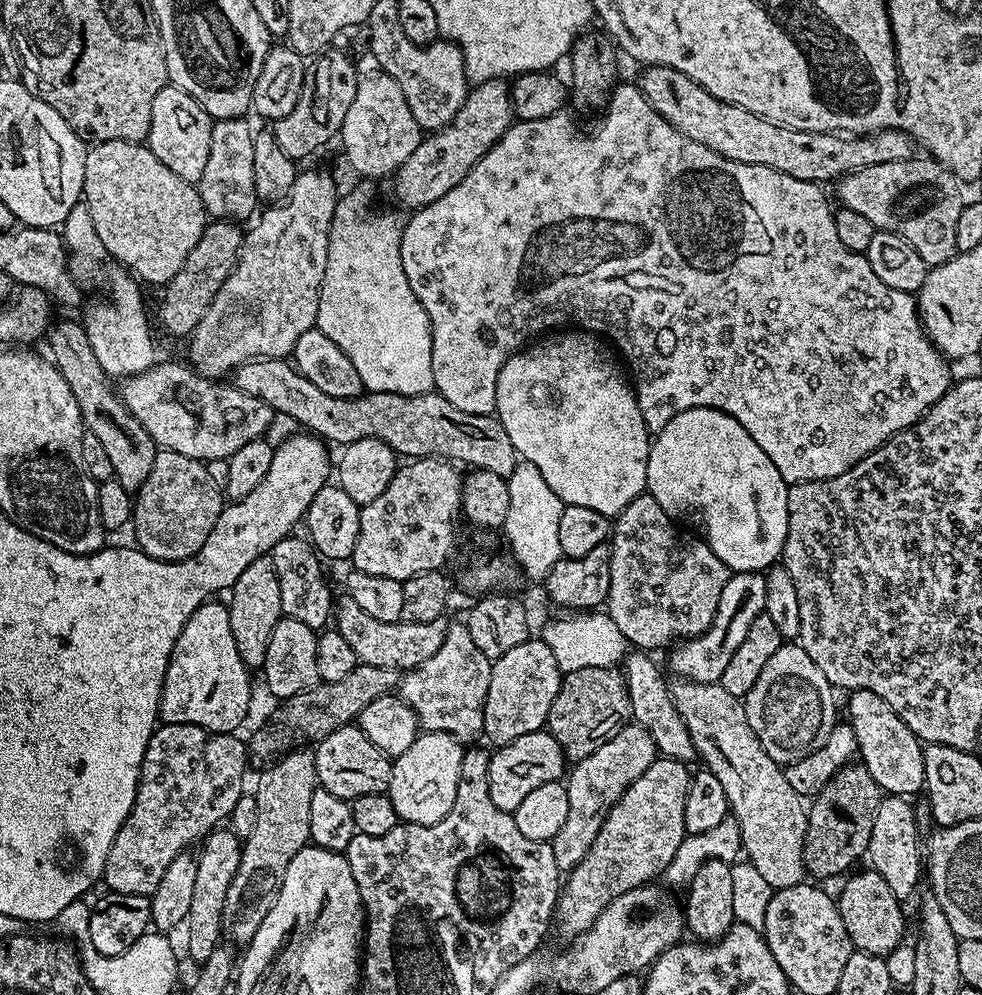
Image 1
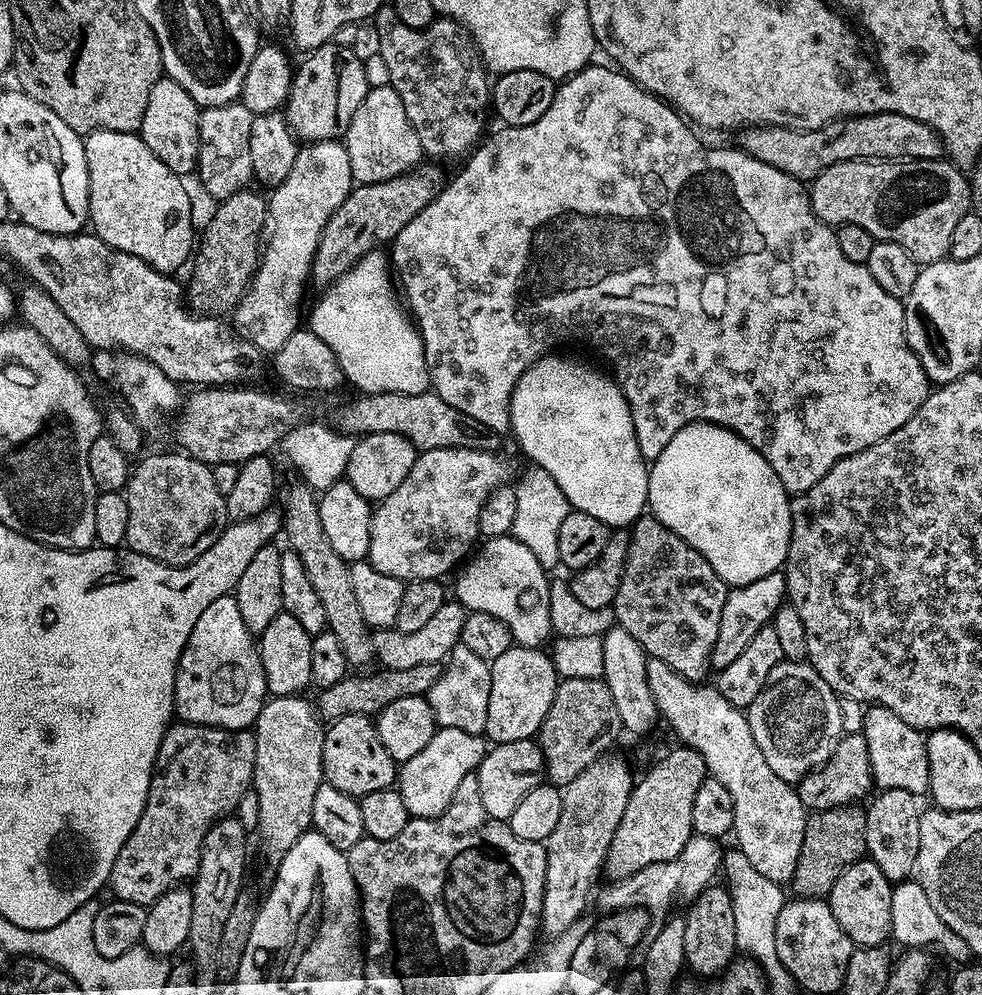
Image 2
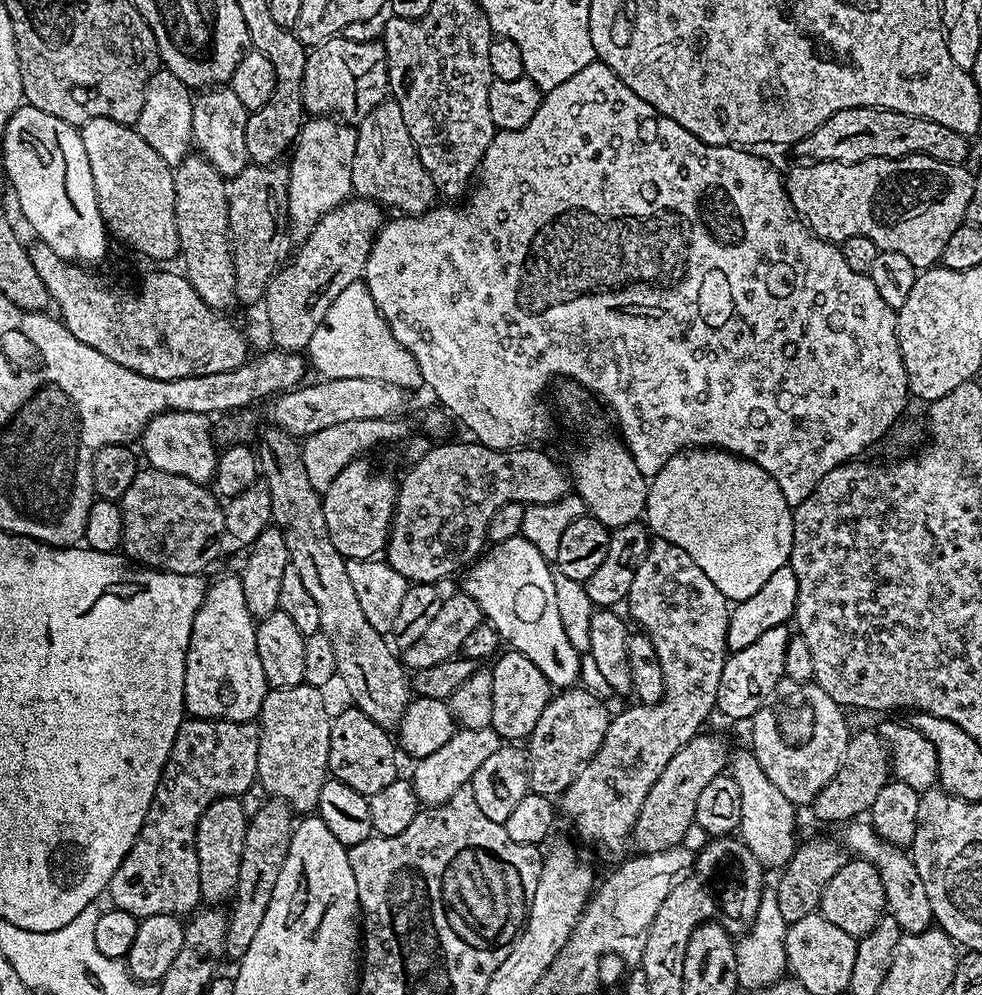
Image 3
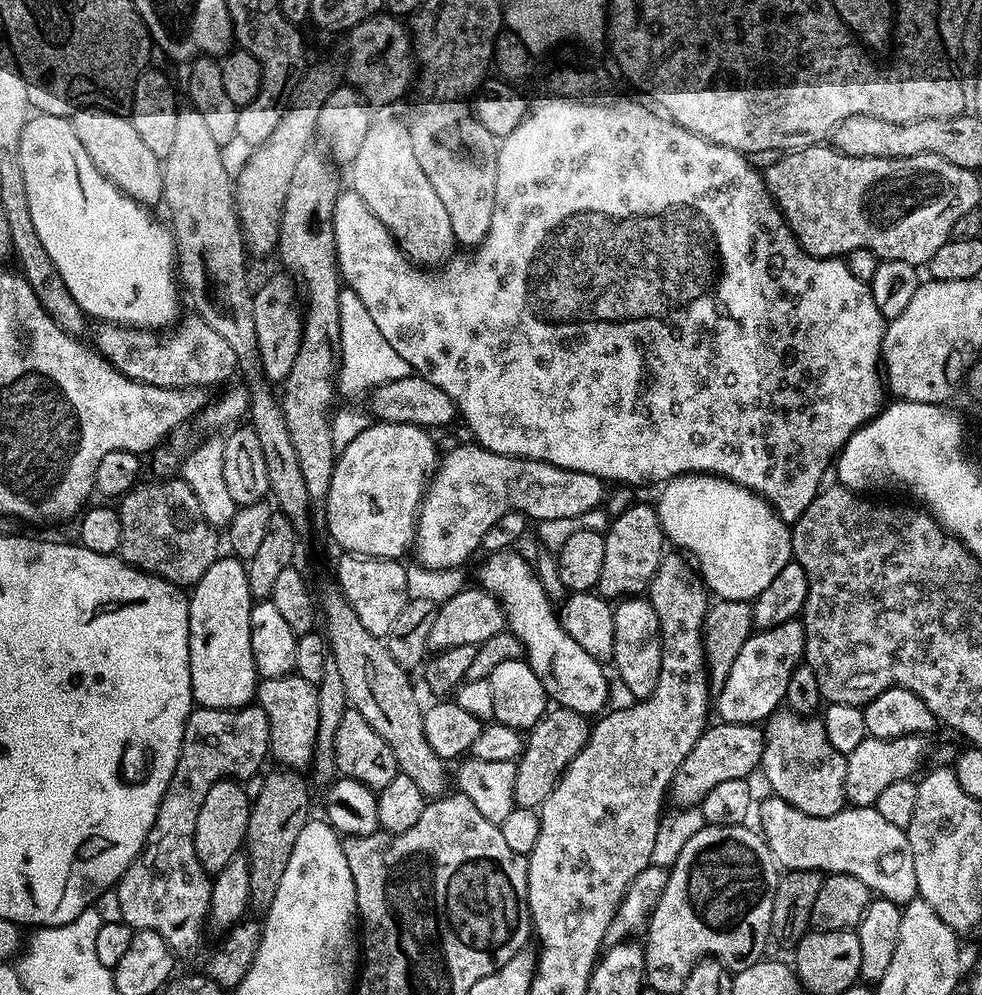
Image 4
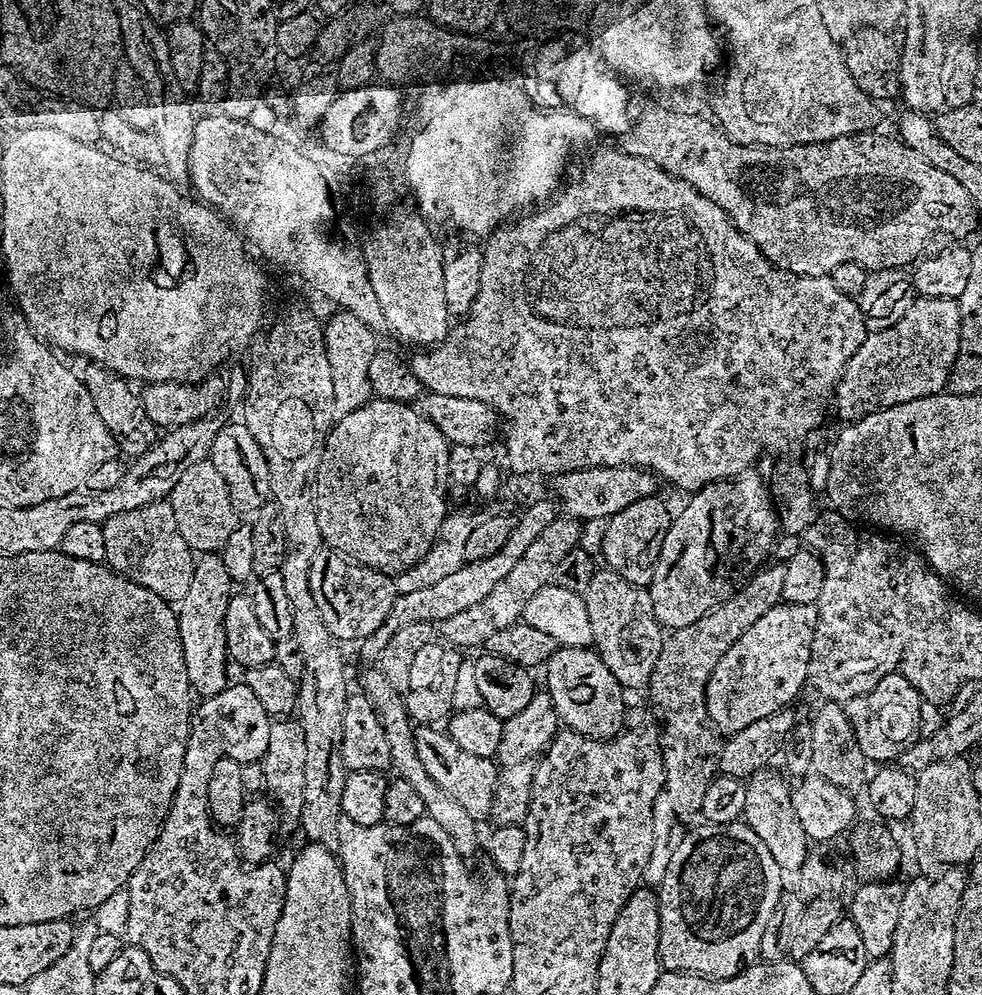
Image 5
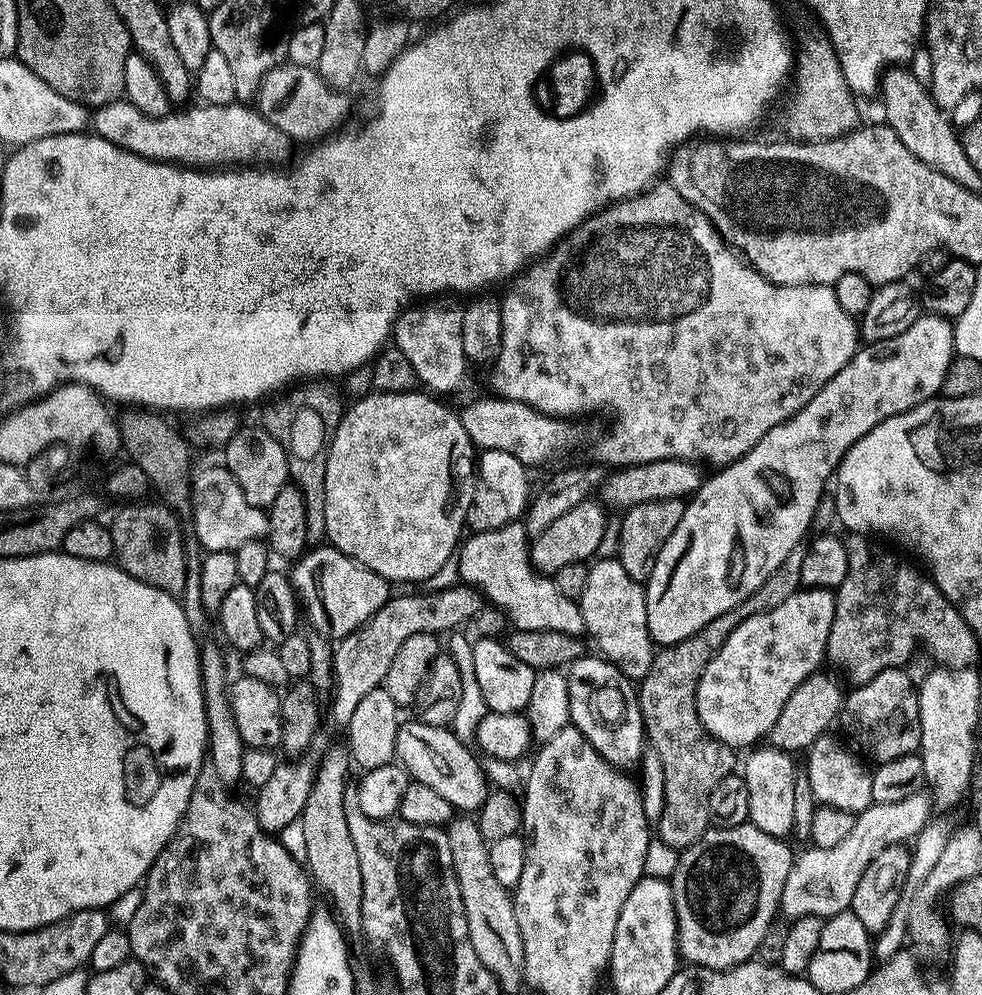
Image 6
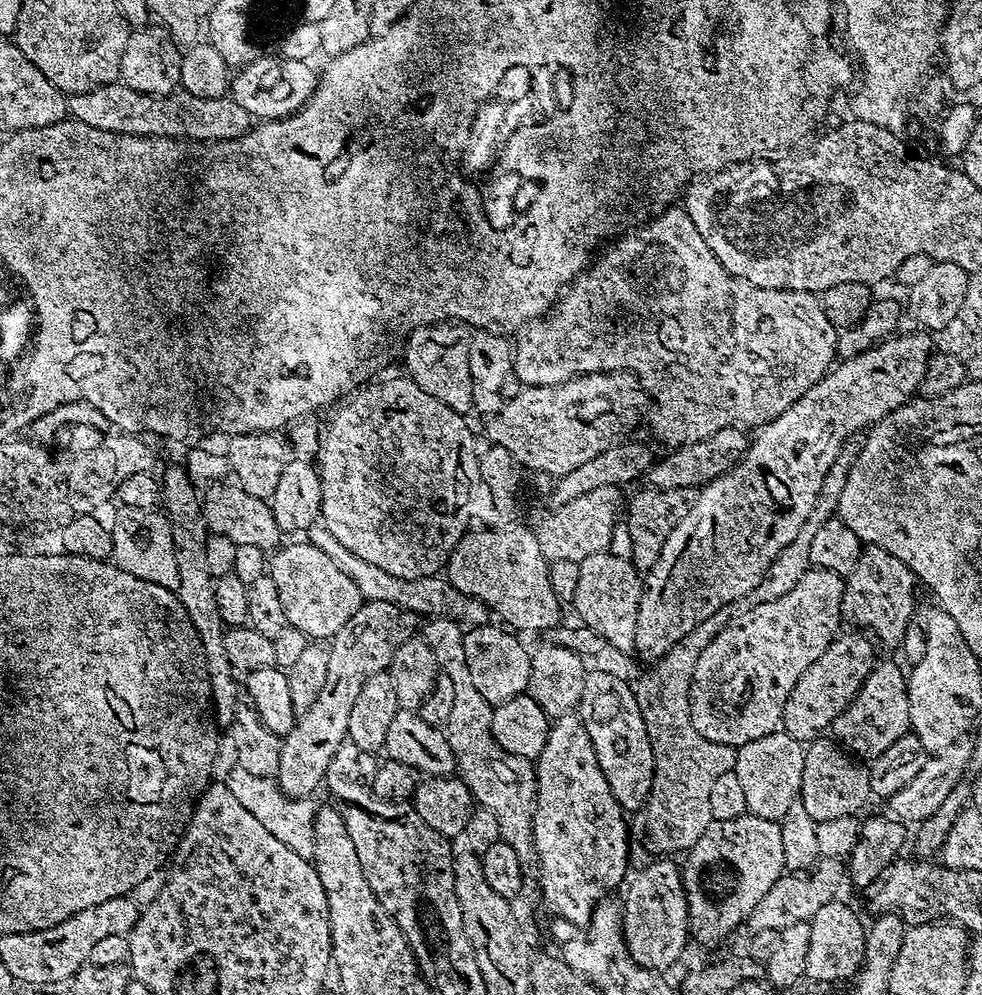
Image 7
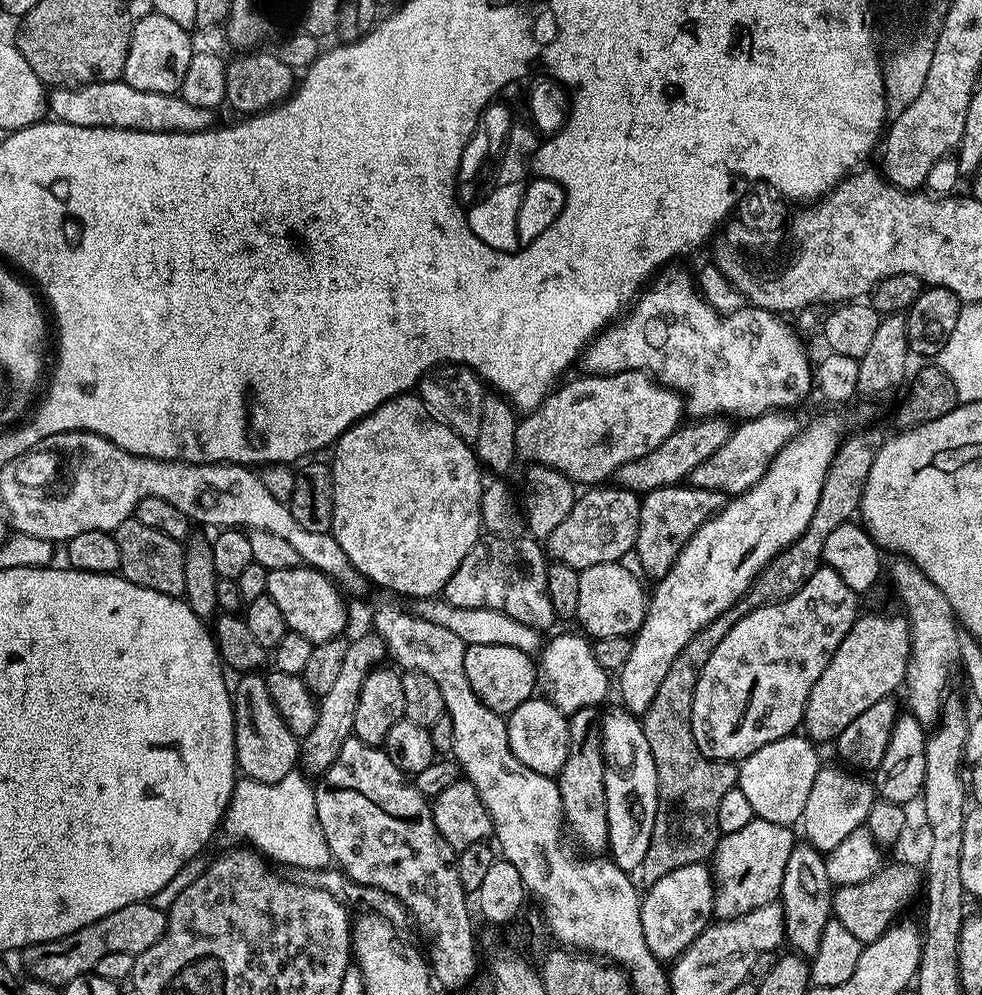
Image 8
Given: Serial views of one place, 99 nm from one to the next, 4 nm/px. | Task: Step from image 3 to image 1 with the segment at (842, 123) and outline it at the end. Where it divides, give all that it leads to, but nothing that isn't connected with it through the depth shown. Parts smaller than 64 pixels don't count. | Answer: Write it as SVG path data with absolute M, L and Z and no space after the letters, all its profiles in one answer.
M650 66L638 80L638 86L654 110L678 130L678 134L686 134L690 142L698 142L698 146L706 146L706 150L714 150L722 158L730 162L746 162L750 166L770 166L774 170L782 170L782 174L790 174L790 178L802 178L806 182L825 182L824 180L839 181L840 177L847 176L866 166L874 166L882 162L902 162L911 160L917 155L918 145L912 136L902 130L882 130L869 132L866 136L853 136L838 132L807 132L794 130L781 124L770 122L750 110L737 104L722 102L714 98L714 94L707 92L694 78L686 78L678 70L668 66Z

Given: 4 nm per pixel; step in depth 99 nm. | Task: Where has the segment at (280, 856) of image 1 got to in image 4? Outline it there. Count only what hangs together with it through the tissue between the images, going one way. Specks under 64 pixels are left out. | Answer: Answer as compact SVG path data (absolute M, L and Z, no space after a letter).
M297 674L261 679L256 685L255 703L270 722L268 746L271 759L277 765L293 770L304 770L312 763L318 738L317 685L311 684Z

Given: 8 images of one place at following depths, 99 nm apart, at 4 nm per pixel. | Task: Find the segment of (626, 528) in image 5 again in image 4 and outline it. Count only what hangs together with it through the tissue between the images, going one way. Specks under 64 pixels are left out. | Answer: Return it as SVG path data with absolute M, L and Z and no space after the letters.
M634 502L609 523L607 531L604 532L604 541L606 542L606 558L602 558L602 574L598 585L599 595L612 602L619 601L621 598L639 597L647 589L652 575L658 570L660 560L666 554L666 548L664 548L666 537L655 507L651 503Z

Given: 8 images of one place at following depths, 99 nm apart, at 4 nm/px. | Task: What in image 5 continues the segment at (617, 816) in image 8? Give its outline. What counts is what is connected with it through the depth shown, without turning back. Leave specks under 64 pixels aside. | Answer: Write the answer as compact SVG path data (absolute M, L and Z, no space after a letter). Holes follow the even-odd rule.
M561 648L548 660L546 673L550 694L556 708L556 719L567 731L577 732L595 740L611 740L620 735L625 727L625 689L620 687L618 678L606 670L602 658L588 648ZM624 724L624 725L623 725Z

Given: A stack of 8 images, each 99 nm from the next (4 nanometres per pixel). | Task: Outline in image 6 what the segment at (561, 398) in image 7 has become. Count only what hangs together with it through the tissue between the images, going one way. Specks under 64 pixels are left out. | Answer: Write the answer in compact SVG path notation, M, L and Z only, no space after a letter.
M487 394L481 400L459 409L458 415L466 434L470 434L477 449L502 450L517 456L525 466L548 464L567 452L572 452L584 440L584 428L572 418L548 416L529 404L506 400L503 396Z

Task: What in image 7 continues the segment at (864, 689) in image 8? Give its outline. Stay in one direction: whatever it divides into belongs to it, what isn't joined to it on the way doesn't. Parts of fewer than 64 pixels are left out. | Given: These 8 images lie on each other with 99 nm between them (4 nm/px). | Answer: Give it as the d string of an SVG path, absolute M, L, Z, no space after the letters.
M841 635L833 640L830 647L822 654L822 658L818 658L818 662L814 662L814 666L810 666L810 670L806 670L806 674L802 674L802 678L796 683L784 707L782 721L783 731L793 736L795 740L811 742L821 739L827 733L824 731L827 728L829 731L835 725L836 719L859 695L865 680L877 667L877 645L867 635L856 635L860 636Z

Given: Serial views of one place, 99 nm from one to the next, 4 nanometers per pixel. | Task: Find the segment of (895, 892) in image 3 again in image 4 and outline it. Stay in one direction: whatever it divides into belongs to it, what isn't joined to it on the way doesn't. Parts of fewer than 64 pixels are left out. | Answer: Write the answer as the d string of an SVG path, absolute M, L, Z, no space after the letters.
M768 794L764 801L759 801L758 812L760 808L760 824L758 823L759 831L762 833L764 840L768 844L768 849L772 851L772 856L775 858L777 865L784 870L794 871L814 871L821 874L850 874L854 878L858 878L864 885L868 887L869 893L875 894L879 899L889 900L895 904L904 906L909 900L913 900L918 896L918 878L914 874L914 853L910 850L910 842L908 841L907 831L898 826L894 826L894 822L886 822L886 818L882 818L882 814L878 814L876 807L858 808L855 806L845 806L841 808L838 814L833 816L808 816L802 810L798 810L794 806L790 806L784 801L781 796Z

